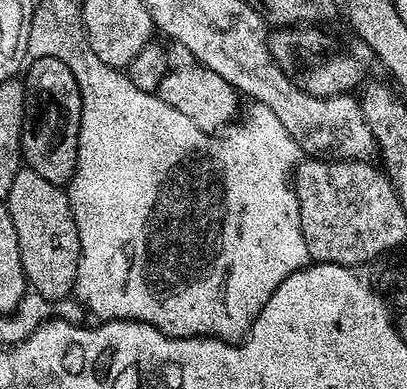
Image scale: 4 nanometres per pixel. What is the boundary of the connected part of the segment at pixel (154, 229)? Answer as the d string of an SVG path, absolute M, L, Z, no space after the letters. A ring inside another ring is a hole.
M103 61L92 63L92 71L84 71L84 75L80 75L80 79L84 79L84 91L82 95L88 95L88 103L82 102L83 117L81 119L80 136L84 138L84 151L78 149L76 154L76 173L74 183L84 183L84 191L88 191L88 187L104 187L104 191L120 191L120 199L124 199L124 203L116 203L116 207L92 207L92 211L96 211L96 215L88 215L88 219L108 219L108 223L112 223L112 227L116 227L116 231L120 231L120 227L132 227L132 223L140 223L140 235L144 235L144 263L140 263L140 275L144 275L144 291L148 291L148 299L152 299L152 303L156 303L156 307L160 307L160 311L164 311L164 315L168 315L168 319L176 319L176 323L172 323L173 339L194 339L197 337L211 337L213 339L221 339L223 341L240 341L251 332L253 323L259 317L260 311L273 294L278 289L278 285L282 285L282 281L286 281L288 277L295 274L296 271L303 270L309 266L310 248L304 234L300 228L300 206L296 200L296 193L293 184L289 182L293 178L294 168L301 162L302 152L298 144L290 137L290 133L286 133L286 129L282 129L282 125L277 119L269 118L265 127L240 127L237 131L229 130L229 135L221 134L221 139L213 138L210 142L210 150L208 155L176 155L176 143L172 143L172 135L176 135L176 115L172 115L173 107L168 107L155 94L147 95L149 92L143 87L136 87L129 79L127 74L121 73L119 70L107 67ZM176 163L192 163L192 167L176 167Z

